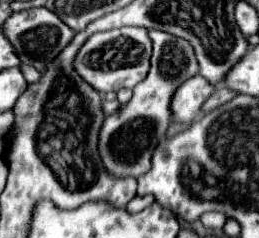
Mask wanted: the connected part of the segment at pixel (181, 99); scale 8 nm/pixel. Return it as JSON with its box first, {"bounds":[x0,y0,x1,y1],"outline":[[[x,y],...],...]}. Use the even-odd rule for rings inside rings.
{"bounds":[171,75,215,123],"outline":[[[201,75],[187,79],[173,95],[173,103],[171,103],[173,121],[191,123],[193,119],[197,119],[203,103],[213,91],[215,91],[213,85],[209,85],[207,79],[203,79]]]}

